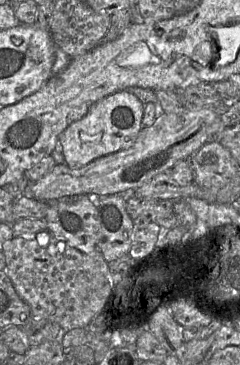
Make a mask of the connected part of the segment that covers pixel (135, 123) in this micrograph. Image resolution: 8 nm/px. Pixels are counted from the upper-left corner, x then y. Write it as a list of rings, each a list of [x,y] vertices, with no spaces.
[[[118,91],[94,103],[88,113],[72,122],[59,136],[65,164],[81,168],[92,161],[130,147],[142,130],[144,104],[129,91]]]

